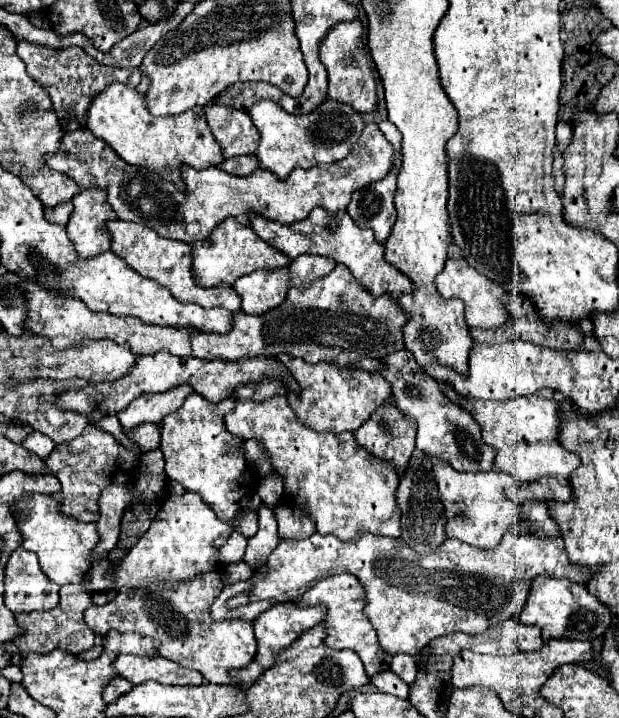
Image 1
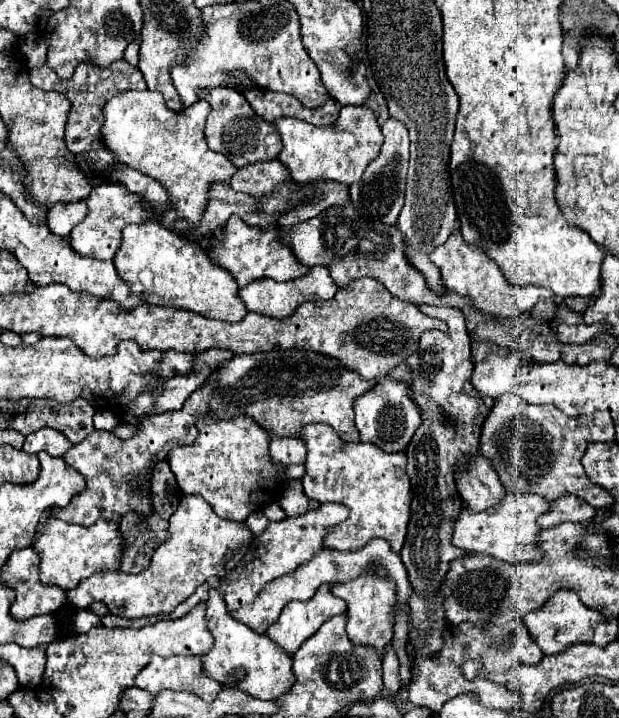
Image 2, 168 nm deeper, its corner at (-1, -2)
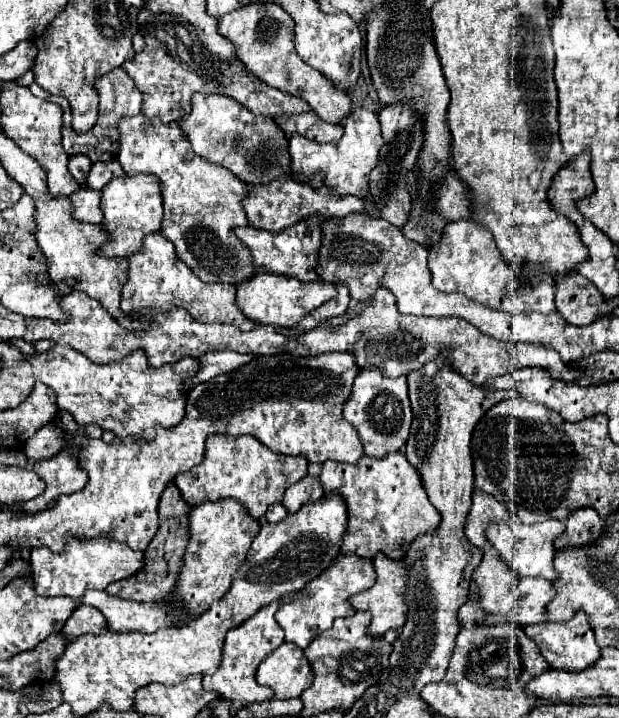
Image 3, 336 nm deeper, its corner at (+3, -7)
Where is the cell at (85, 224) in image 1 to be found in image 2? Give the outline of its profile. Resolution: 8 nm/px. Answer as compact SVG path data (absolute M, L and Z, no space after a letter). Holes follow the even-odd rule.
M102 184L92 188L92 192L86 198L88 204L88 214L86 218L70 232L70 246L76 254L84 258L96 258L96 260L112 260L120 240L122 240L122 228L130 222L142 222L142 204L134 194L126 194L124 186L114 186L114 184ZM126 214L132 214L130 218Z

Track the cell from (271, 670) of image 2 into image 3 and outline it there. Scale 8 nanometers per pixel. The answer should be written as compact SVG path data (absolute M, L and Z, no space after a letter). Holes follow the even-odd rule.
M282 643L272 655L266 657L266 661L260 663L256 681L274 689L276 699L294 699L312 685L314 671L300 647Z

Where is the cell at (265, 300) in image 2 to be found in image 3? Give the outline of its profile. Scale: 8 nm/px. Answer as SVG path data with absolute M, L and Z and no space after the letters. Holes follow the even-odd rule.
M258 273L254 279L238 285L236 305L242 313L258 325L276 325L276 327L294 327L302 317L310 311L326 303L336 295L336 287L330 283L302 283L298 279L286 275L272 275L272 273Z

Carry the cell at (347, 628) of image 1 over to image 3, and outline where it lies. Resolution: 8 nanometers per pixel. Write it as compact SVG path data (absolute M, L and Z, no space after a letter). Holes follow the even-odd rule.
M384 553L376 555L374 561L376 567L376 585L370 587L364 593L358 593L352 597L352 607L356 611L370 611L372 613L372 623L370 623L370 633L372 635L384 635L388 629L400 629L406 623L406 575L408 575L408 563L406 561L394 561Z

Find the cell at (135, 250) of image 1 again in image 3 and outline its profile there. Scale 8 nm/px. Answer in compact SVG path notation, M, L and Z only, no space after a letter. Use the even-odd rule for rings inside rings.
M160 233L148 235L144 239L144 249L128 257L128 261L130 261L130 279L124 285L122 305L120 305L124 313L142 311L142 309L152 309L160 313L160 311L170 311L174 307L182 307L200 323L234 323L242 331L250 331L256 327L236 307L234 285L200 281L182 261L176 259L174 245L168 239L164 239Z

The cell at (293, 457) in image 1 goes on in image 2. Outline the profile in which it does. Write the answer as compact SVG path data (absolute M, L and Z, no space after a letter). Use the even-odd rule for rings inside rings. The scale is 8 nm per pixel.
M328 424L302 426L300 440L306 444L306 474L302 478L304 494L318 502L344 504L350 516L330 526L324 536L324 546L336 550L360 550L372 538L384 538L394 552L400 552L410 516L410 480L406 478L406 454L386 454L374 444L348 442L344 444Z

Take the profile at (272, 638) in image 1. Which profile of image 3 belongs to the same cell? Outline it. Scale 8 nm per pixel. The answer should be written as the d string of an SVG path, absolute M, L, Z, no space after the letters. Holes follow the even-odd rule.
M340 555L318 579L310 581L298 597L290 599L276 611L276 621L286 633L286 641L298 645L300 649L306 649L314 637L318 637L322 631L332 627L332 621L336 617L348 617L354 615L354 607L350 605L350 597L366 591L372 583L376 583L376 573L372 567L372 561L366 561L358 555Z

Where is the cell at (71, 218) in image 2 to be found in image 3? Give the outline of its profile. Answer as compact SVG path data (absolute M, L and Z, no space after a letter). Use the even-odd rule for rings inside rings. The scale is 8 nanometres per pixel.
M80 187L70 195L74 207L74 219L84 223L102 223L102 209L100 209L100 191L92 191L88 187Z

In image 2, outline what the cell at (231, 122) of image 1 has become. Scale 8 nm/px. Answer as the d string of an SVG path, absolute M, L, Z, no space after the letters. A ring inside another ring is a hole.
M228 86L206 88L206 90L198 90L198 98L206 100L212 108L208 114L208 120L206 120L206 130L204 130L210 150L222 152L236 168L242 168L242 166L258 162L258 160L278 158L278 154L282 150L278 132L274 130L272 124L264 122L250 110L250 104L244 100L244 96L238 90L228 88Z

